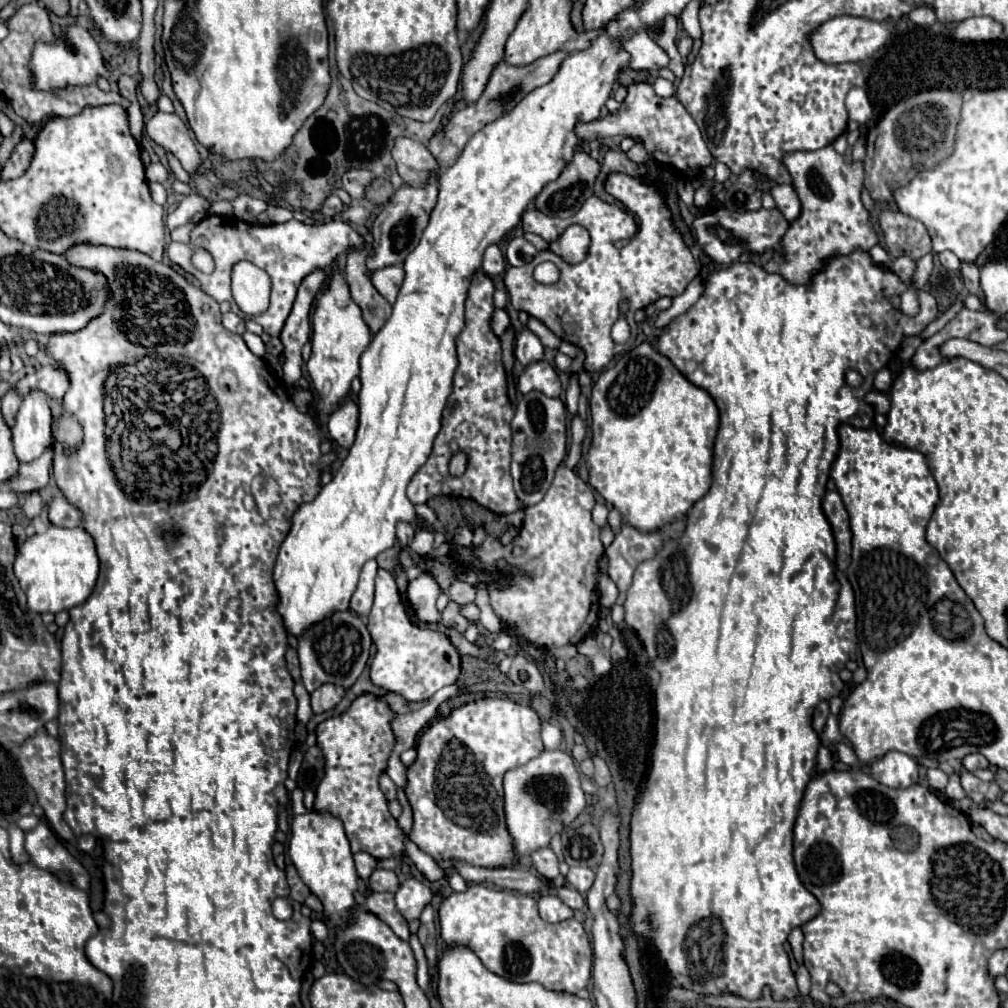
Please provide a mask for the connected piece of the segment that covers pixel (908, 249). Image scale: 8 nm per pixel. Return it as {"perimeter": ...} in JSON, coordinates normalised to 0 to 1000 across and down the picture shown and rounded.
{"perimeter":[[[876,207],[872,211],[872,225],[876,229],[880,249],[886,257],[894,253],[912,257],[924,249],[924,237],[916,221],[896,213],[894,209]]]}

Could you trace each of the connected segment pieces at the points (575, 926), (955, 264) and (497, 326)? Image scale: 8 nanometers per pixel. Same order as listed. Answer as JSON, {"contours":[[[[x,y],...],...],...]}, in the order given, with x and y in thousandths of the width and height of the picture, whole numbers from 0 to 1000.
{"contours":[[[[465,878],[461,886],[445,888],[436,900],[438,932],[443,939],[465,939],[491,967],[509,975],[535,975],[545,983],[572,985],[586,969],[586,934],[572,912],[543,916],[533,906],[529,888]]],[[[936,249],[936,251],[932,251],[930,255],[932,255],[932,259],[934,259],[934,263],[936,263],[938,267],[945,267],[945,269],[951,267],[951,257],[949,257],[947,251],[943,251],[943,249]]],[[[493,307],[491,311],[489,311],[489,316],[487,316],[487,326],[489,326],[489,330],[495,334],[495,332],[499,332],[499,328],[505,324],[505,313],[497,307]]]]}

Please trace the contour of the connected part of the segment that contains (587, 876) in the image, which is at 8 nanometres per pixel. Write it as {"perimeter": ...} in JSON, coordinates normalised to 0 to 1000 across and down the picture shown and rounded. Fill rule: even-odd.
{"perimeter":[[[566,860],[561,872],[563,878],[572,882],[574,886],[582,886],[586,882],[586,876],[590,874],[590,866],[584,860]]]}

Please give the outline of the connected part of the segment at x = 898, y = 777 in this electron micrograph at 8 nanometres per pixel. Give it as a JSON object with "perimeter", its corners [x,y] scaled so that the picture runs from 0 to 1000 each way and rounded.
{"perimeter":[[[882,745],[864,757],[864,769],[880,781],[902,781],[910,777],[910,757],[906,751]]]}

